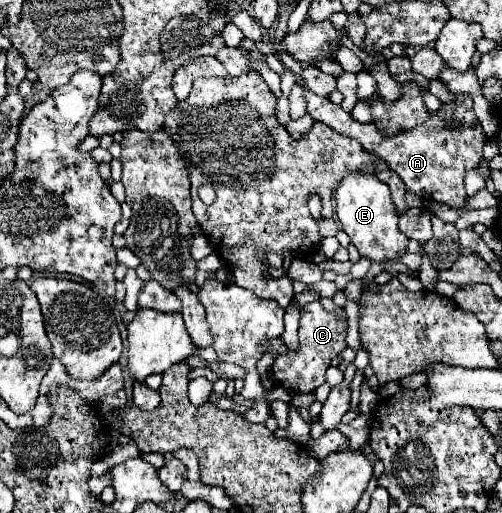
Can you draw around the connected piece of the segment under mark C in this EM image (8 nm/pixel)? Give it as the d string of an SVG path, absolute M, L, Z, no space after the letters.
M313 301L301 309L301 327L299 327L299 349L289 351L277 359L277 367L271 367L279 387L291 393L313 393L319 385L325 383L325 371L333 357L347 349L347 327L349 321L339 313L325 311L321 303Z

